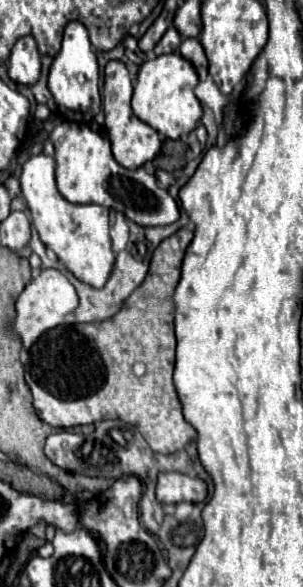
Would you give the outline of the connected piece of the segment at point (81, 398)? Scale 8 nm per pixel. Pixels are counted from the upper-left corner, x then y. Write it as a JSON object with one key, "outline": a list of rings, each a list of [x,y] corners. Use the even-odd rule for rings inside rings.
{"outline":[[[183,227],[169,239],[165,239],[153,253],[149,273],[145,281],[129,295],[121,311],[101,323],[77,323],[69,327],[55,327],[41,335],[37,343],[27,351],[29,359],[25,363],[25,381],[33,393],[33,405],[37,415],[53,427],[77,427],[103,419],[121,419],[135,425],[139,431],[145,431],[145,441],[155,453],[175,453],[185,449],[189,441],[197,437],[197,431],[185,421],[183,407],[173,387],[173,367],[175,367],[175,331],[173,331],[173,291],[181,279],[181,263],[187,245],[191,243],[193,233]],[[143,361],[147,373],[135,377],[131,367],[133,363]]]}

